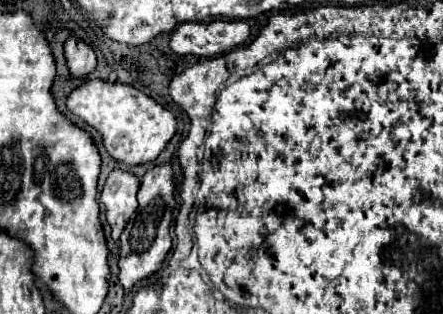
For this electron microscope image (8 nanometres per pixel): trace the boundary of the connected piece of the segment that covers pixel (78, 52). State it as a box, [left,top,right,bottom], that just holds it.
[65,38,97,80]

